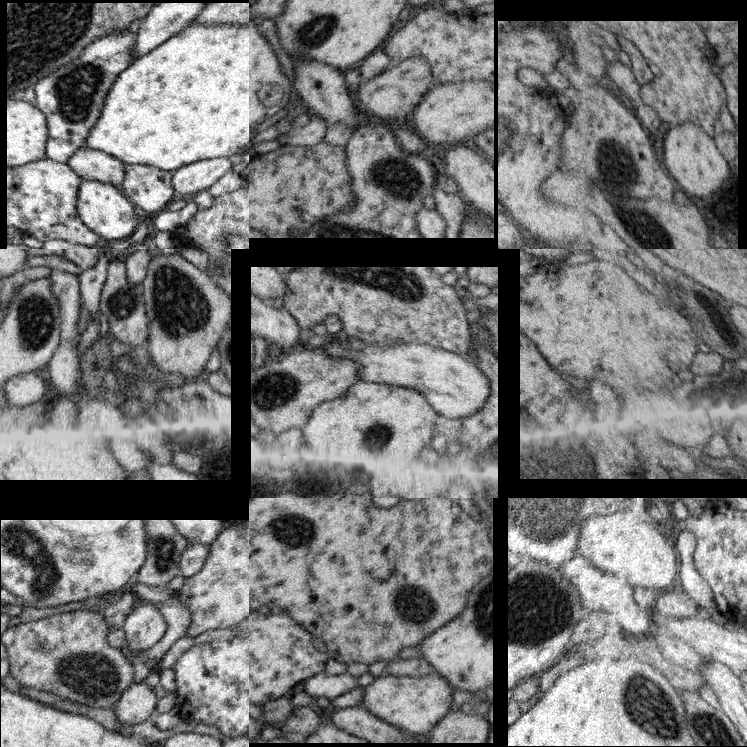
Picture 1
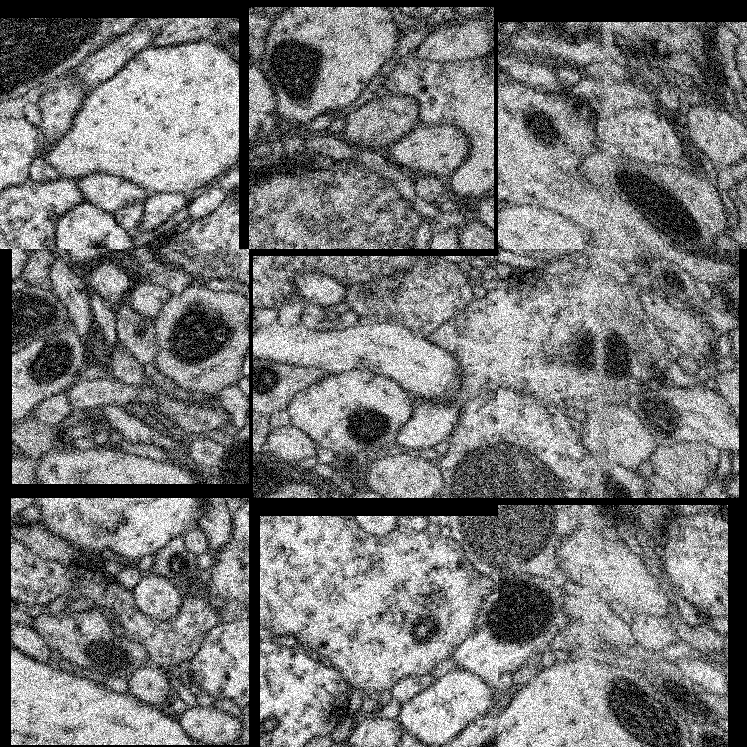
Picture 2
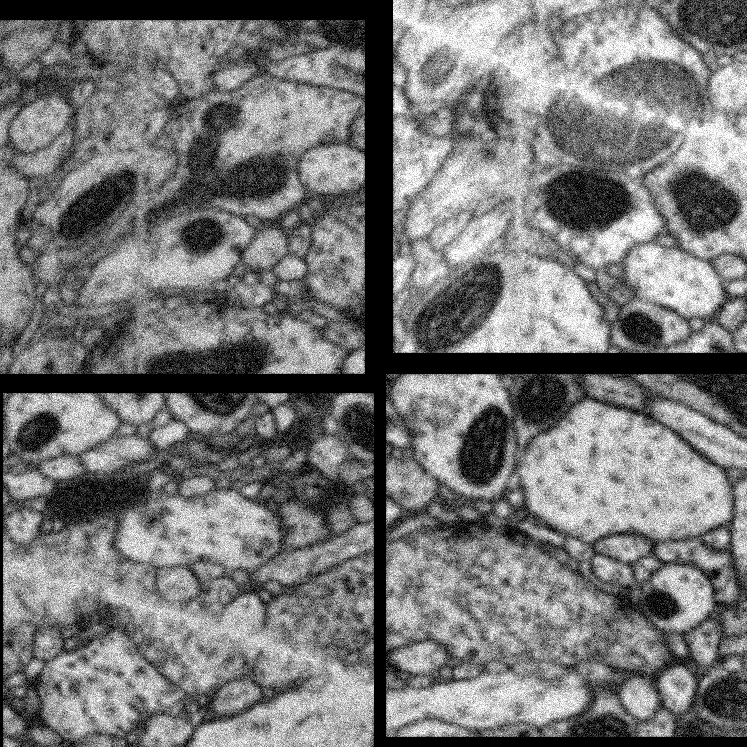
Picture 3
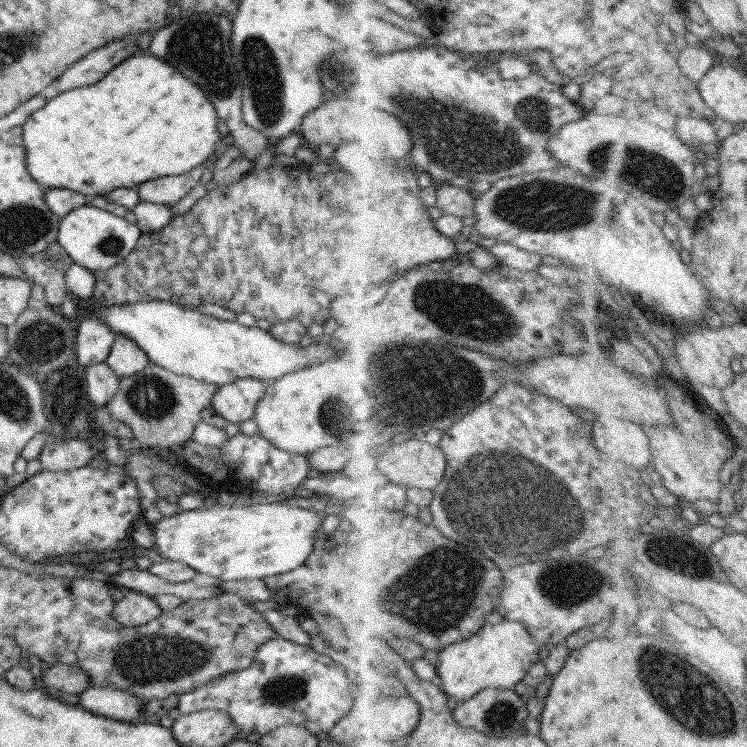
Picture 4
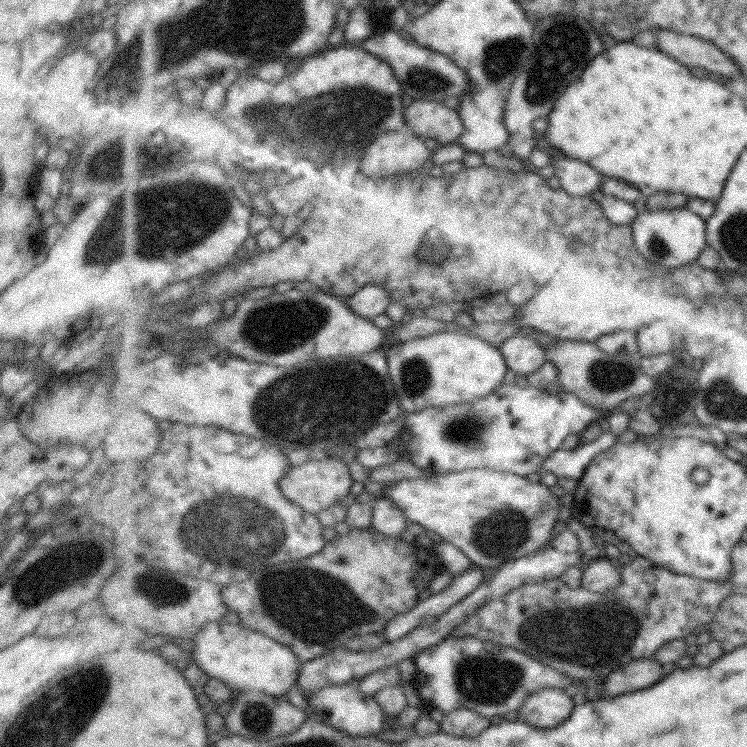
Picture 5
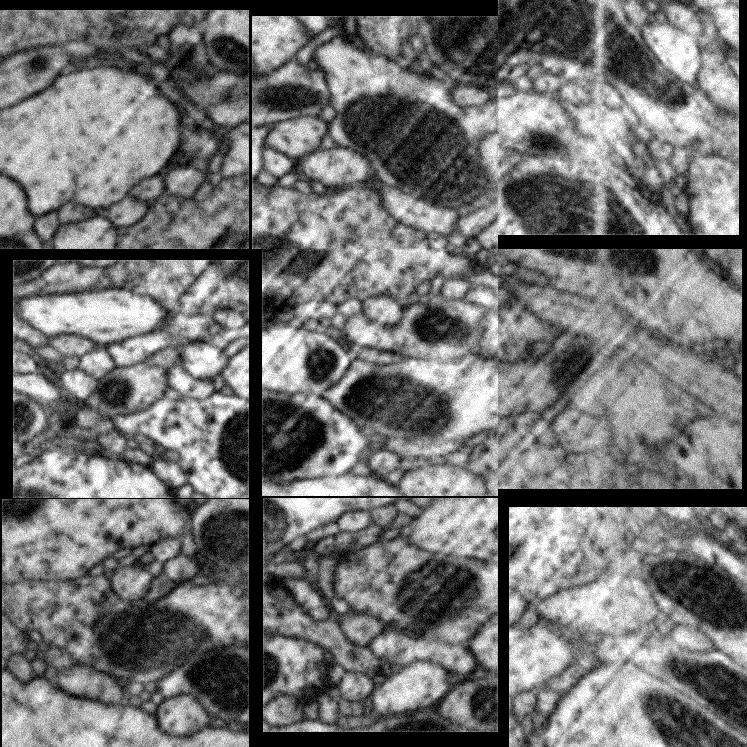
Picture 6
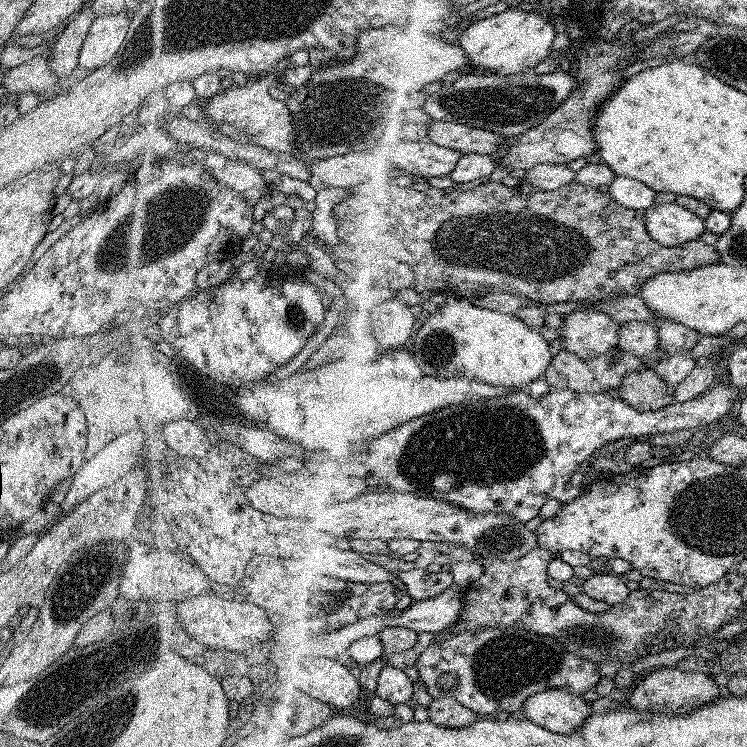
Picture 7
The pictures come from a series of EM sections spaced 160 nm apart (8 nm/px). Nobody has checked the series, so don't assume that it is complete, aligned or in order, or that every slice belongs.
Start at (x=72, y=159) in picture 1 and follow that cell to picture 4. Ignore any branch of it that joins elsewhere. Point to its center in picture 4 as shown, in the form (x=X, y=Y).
(x=161, y=190)

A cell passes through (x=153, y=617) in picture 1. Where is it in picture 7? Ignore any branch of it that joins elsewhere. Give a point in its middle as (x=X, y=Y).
(x=608, y=588)

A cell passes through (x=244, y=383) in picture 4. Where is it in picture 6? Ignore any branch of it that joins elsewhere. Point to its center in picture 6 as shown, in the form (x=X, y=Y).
(x=205, y=362)

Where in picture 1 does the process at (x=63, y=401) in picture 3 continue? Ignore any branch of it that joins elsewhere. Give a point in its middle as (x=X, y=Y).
(x=383, y=422)

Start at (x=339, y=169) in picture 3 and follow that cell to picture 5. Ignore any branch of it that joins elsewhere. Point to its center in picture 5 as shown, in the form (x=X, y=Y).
(x=400, y=152)

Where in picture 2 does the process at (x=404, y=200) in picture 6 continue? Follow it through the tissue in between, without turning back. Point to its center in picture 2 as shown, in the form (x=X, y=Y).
(x=478, y=242)

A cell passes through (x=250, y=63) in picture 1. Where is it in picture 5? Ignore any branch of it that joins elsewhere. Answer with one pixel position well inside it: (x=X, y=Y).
(x=638, y=117)

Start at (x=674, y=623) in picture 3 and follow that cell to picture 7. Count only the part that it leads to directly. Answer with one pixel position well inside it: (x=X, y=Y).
(x=671, y=224)

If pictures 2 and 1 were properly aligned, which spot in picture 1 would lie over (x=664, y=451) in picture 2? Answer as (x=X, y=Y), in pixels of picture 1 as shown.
(x=716, y=434)

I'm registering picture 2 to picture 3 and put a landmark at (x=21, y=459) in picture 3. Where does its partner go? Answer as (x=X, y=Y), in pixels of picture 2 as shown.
(x=368, y=442)

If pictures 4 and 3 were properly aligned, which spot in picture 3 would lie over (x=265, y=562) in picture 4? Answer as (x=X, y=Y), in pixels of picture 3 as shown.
(x=134, y=561)

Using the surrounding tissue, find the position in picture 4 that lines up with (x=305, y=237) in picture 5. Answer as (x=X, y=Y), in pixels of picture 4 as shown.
(x=412, y=225)

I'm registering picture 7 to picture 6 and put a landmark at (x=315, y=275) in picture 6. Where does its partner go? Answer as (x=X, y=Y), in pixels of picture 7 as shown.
(x=426, y=266)

